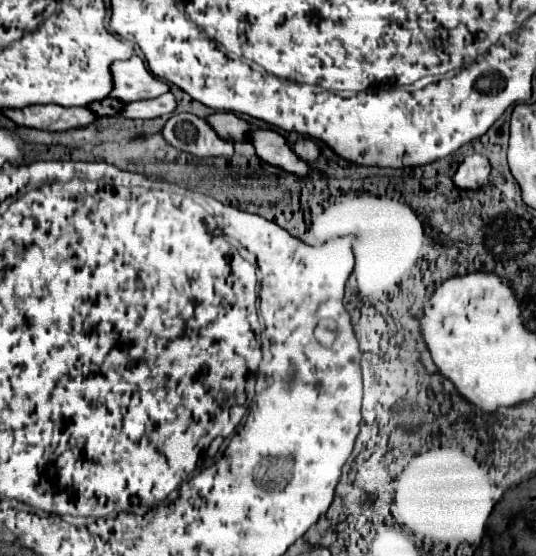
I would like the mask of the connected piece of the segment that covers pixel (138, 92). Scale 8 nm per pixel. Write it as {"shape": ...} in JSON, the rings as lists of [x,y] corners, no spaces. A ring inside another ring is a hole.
{"shape":[[[138,55],[126,61],[114,61],[110,65],[112,73],[112,93],[110,97],[118,101],[140,101],[154,99],[168,93],[168,85],[154,77]]]}

